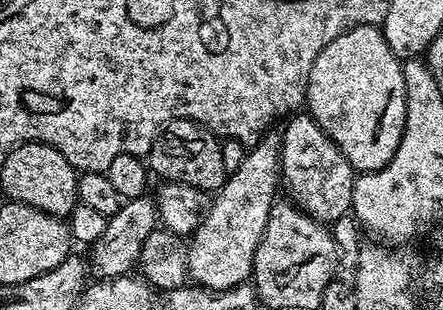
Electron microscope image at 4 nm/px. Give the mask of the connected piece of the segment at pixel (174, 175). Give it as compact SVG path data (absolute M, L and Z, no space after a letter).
M173 118L162 126L156 138L153 139L147 155L147 165L158 179L179 184L191 184L191 188L199 188L206 192L216 192L221 189L227 177L223 168L223 152L221 151L222 139L218 138L211 130L205 129L200 122L193 122L190 118Z

